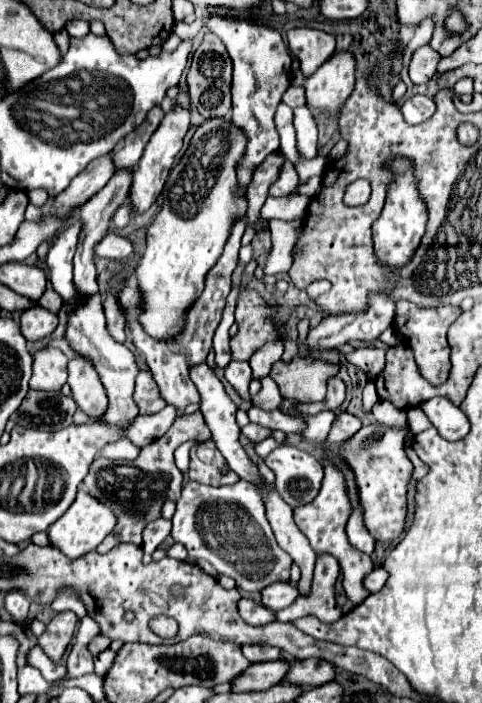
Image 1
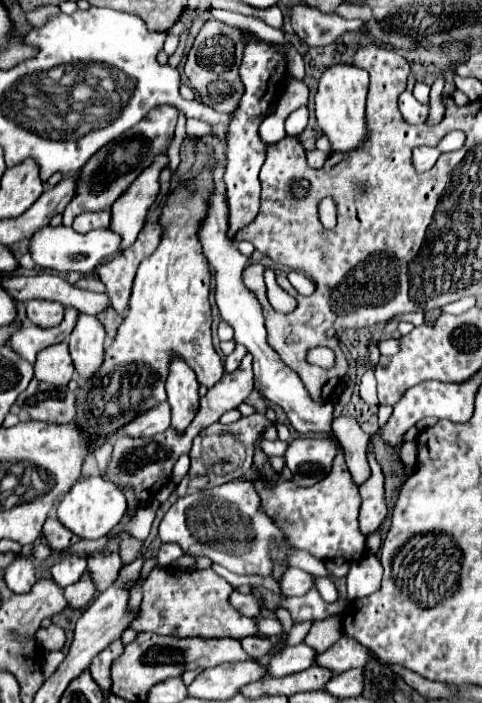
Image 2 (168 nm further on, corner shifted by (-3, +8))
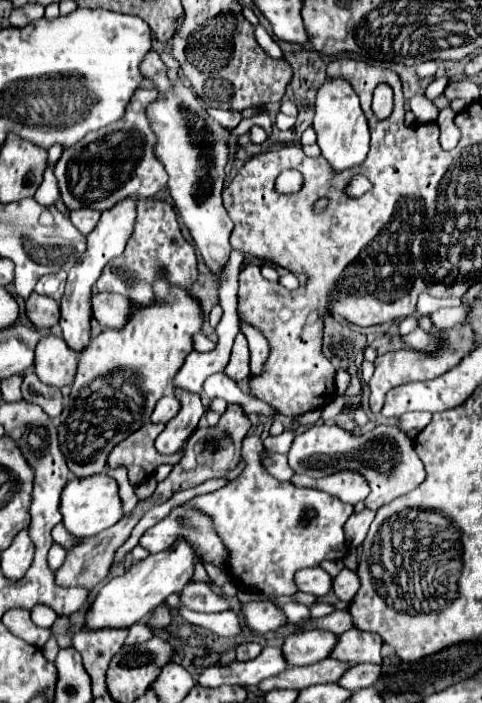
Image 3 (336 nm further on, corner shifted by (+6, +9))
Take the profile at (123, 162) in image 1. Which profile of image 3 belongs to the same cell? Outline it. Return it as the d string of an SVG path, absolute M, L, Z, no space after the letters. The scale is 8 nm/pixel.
M144 81L144 85L134 91L122 119L88 133L82 141L62 151L62 157L54 165L54 175L62 191L62 201L70 211L80 207L106 211L126 197L152 197L166 187L168 177L154 157L154 133L150 133L144 115L146 105L154 101L154 97L158 97L154 87Z

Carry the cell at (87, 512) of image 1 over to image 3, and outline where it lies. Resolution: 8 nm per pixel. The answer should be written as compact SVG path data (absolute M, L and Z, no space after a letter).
M94 475L94 477L84 477L84 479L70 479L66 489L62 491L62 501L60 509L64 515L64 525L66 529L76 535L76 537L92 537L98 535L100 531L116 525L122 517L122 499L118 495L118 483L110 475Z

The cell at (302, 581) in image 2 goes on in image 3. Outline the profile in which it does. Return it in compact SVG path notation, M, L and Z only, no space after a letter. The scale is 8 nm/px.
M310 567L310 569L298 571L296 585L304 593L322 597L322 595L330 593L330 589L332 589L332 577L324 569L320 569L320 567Z

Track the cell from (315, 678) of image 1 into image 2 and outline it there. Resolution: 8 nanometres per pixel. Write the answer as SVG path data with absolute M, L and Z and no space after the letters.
M341 636L341 640L335 642L329 650L317 654L315 664L331 670L333 674L339 674L351 668L363 668L367 658L369 658L369 650L365 646L361 646L359 642L347 636Z

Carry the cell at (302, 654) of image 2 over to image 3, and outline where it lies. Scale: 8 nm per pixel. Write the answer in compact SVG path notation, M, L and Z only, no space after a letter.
M308 629L296 635L290 635L284 641L282 651L290 657L290 665L312 665L322 659L328 659L336 647L338 637L330 631Z

